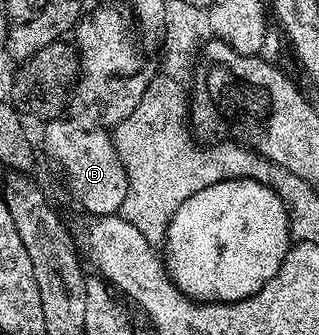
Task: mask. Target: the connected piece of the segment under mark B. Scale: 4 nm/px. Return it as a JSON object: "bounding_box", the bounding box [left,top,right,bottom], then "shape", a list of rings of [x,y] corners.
{"bounding_box":[42,118,128,216],"shape":[[[69,118],[52,119],[42,131],[46,151],[62,166],[66,183],[74,199],[87,216],[116,215],[121,212],[124,197],[128,197],[128,177],[114,148],[111,132],[96,127],[82,127]]]}

